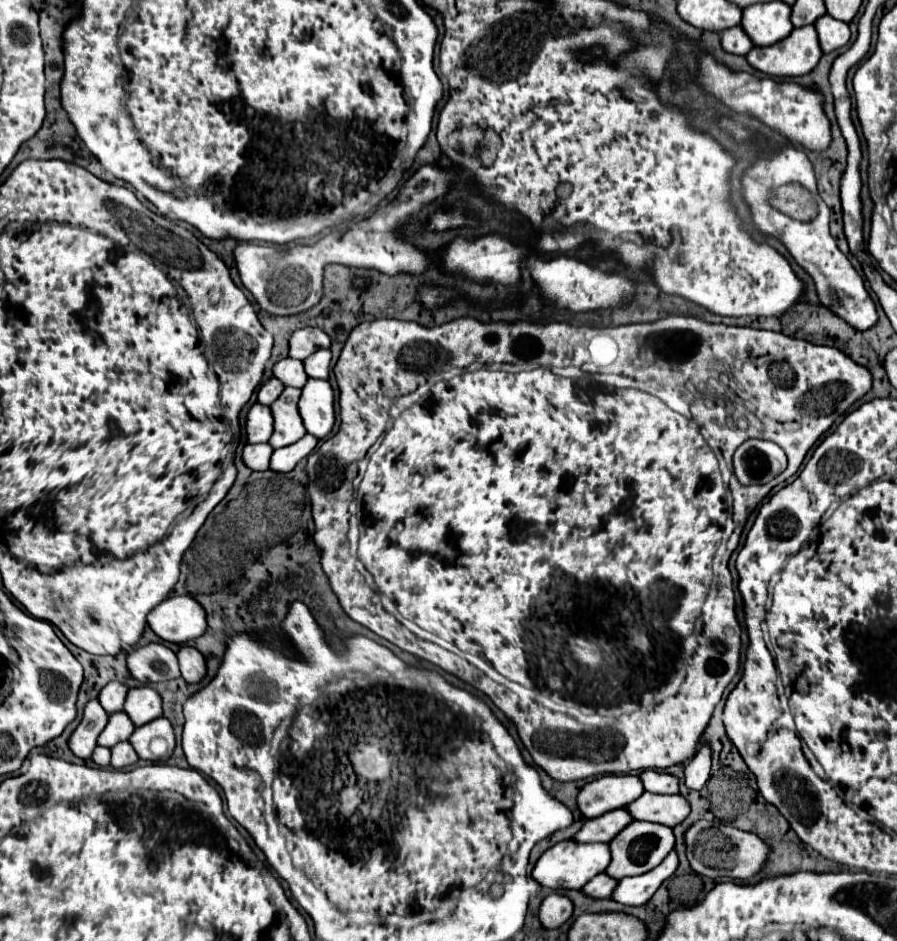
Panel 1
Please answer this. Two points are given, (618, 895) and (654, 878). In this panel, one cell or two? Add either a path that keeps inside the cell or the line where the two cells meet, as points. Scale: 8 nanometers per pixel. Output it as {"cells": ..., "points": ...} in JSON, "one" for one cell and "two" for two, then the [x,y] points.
{"cells":"one","points":[[640,886]]}

